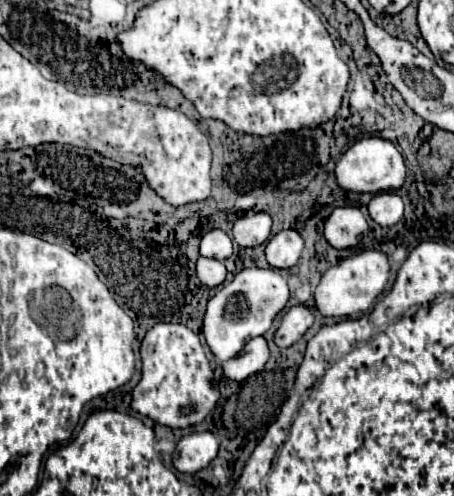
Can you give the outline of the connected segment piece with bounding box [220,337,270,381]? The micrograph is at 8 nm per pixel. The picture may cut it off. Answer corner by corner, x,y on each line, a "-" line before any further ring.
258,337
258,339
250,339
244,349
234,357
234,359
228,359
220,365
222,369
222,375
226,379
232,379
232,381
244,381
246,377
254,375
256,371
260,371
266,361
270,357
270,351
268,351
268,345
264,341
264,337

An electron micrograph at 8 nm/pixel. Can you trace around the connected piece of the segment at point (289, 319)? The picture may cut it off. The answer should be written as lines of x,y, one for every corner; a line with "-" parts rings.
296,305
296,307
288,309
288,313
280,321
280,327
274,333
274,343
278,347
290,347
306,333
306,329
312,325
312,321
314,321
314,315
308,307

